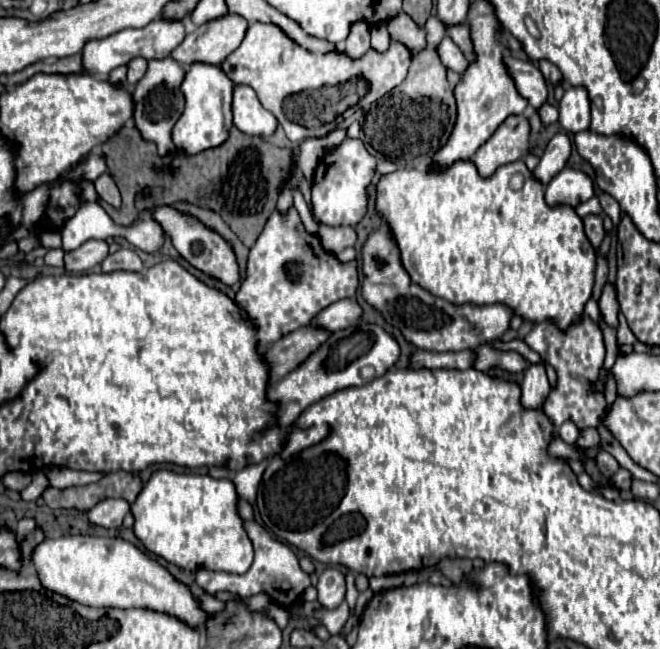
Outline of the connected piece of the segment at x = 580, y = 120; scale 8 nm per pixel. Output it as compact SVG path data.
M566 86L560 100L560 126L570 134L590 128L590 100L582 86Z

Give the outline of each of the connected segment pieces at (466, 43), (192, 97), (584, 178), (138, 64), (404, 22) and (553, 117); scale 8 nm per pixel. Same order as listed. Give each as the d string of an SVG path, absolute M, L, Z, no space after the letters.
M466 22L446 26L446 34L460 46L460 50L464 52L464 56L466 56L468 60L474 60L474 54L472 54L472 50L470 50L470 32L468 32Z
M204 62L190 64L180 84L180 92L184 94L184 110L172 128L172 140L178 150L184 150L186 154L198 154L198 150L220 146L226 140L226 134L232 126L232 88L234 82L220 66Z
M570 166L558 172L546 186L546 202L550 206L568 204L576 208L580 202L586 202L592 196L594 196L592 178L582 170L574 170Z
M134 58L128 64L128 86L134 88L140 82L140 78L146 74L146 70L148 70L148 62L144 58Z
M400 12L388 22L388 32L392 38L398 38L398 42L406 42L412 54L418 54L426 48L426 28L418 26L406 12Z
M545 103L537 111L544 124L552 124L558 121L559 111L556 105Z

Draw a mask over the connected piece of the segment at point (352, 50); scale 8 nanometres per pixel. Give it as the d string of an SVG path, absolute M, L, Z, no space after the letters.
M356 20L350 26L350 34L344 42L344 50L352 58L360 58L370 48L370 26L366 20Z

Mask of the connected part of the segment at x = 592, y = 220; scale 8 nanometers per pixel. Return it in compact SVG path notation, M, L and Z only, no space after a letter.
M594 214L586 216L586 218L584 218L584 232L586 232L588 240L592 242L592 246L594 246L594 248L598 248L598 246L600 246L600 242L602 242L602 238L604 238L602 218L600 218L600 216L594 216Z

